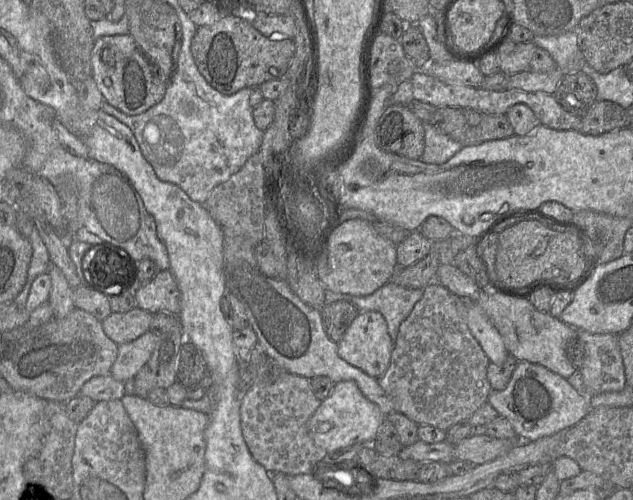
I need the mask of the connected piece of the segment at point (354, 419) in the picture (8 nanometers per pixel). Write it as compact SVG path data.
M354 381L335 383L330 395L324 399L309 420L308 430L316 446L328 454L354 444L371 444L385 415L360 391Z

